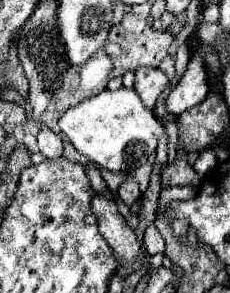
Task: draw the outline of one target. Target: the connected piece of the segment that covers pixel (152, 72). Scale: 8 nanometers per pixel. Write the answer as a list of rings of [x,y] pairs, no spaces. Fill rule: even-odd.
[[[139,68],[135,72],[135,90],[147,108],[155,106],[157,96],[167,88],[169,78],[159,68]]]

